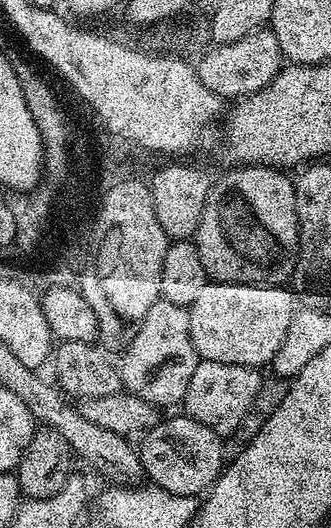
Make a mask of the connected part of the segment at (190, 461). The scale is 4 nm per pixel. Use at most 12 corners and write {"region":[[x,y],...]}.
{"region":[[185,413],[141,436],[145,478],[201,496],[224,470],[223,436]]}

